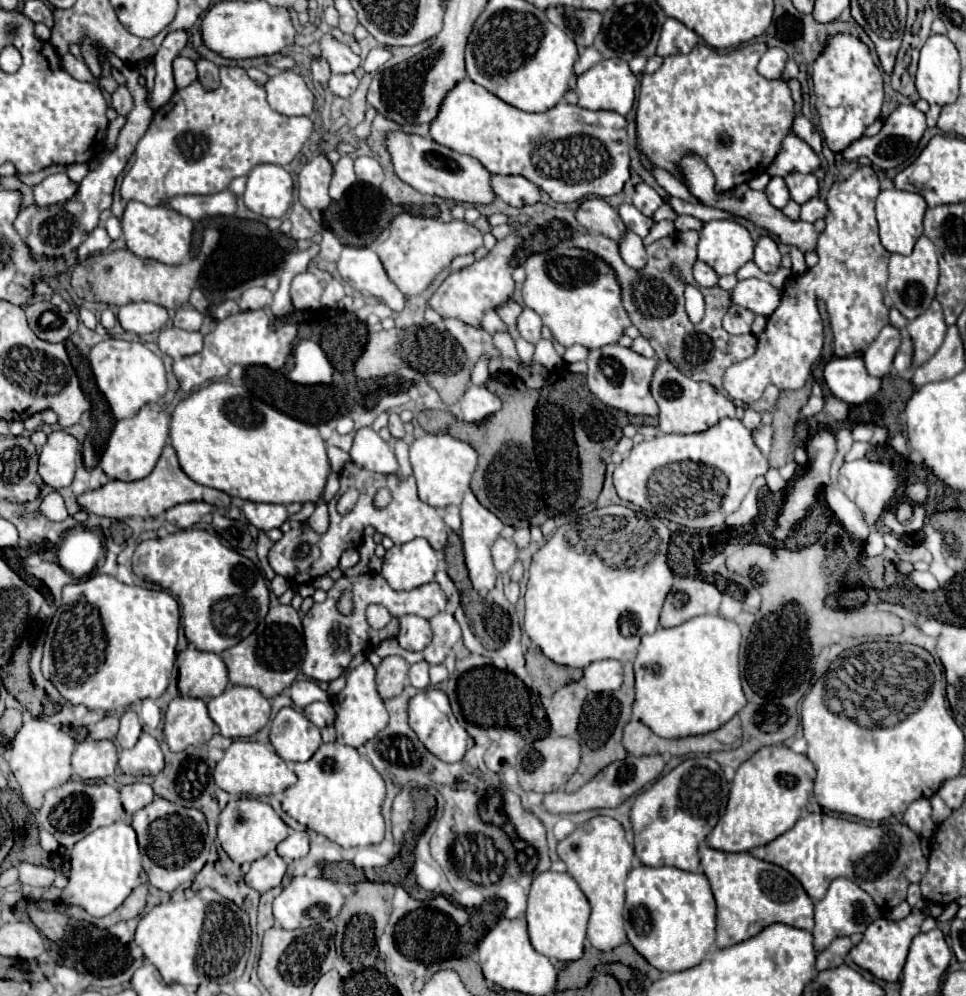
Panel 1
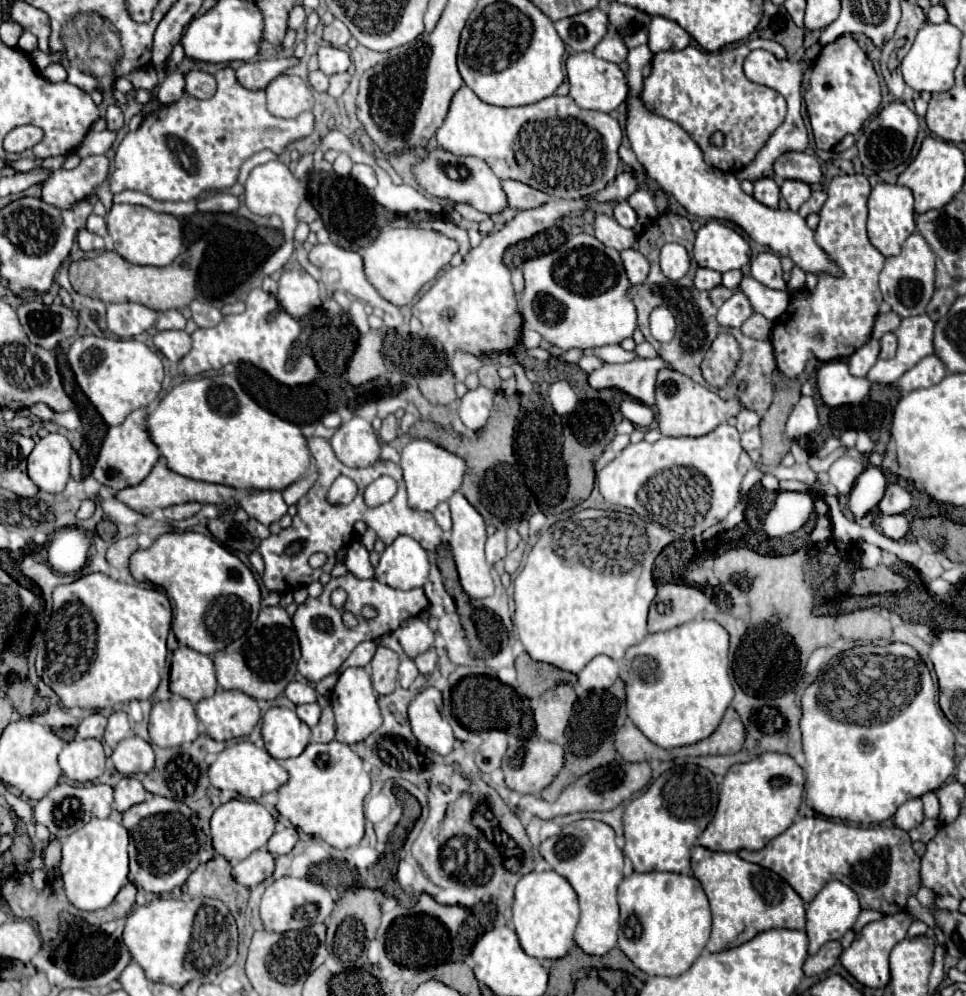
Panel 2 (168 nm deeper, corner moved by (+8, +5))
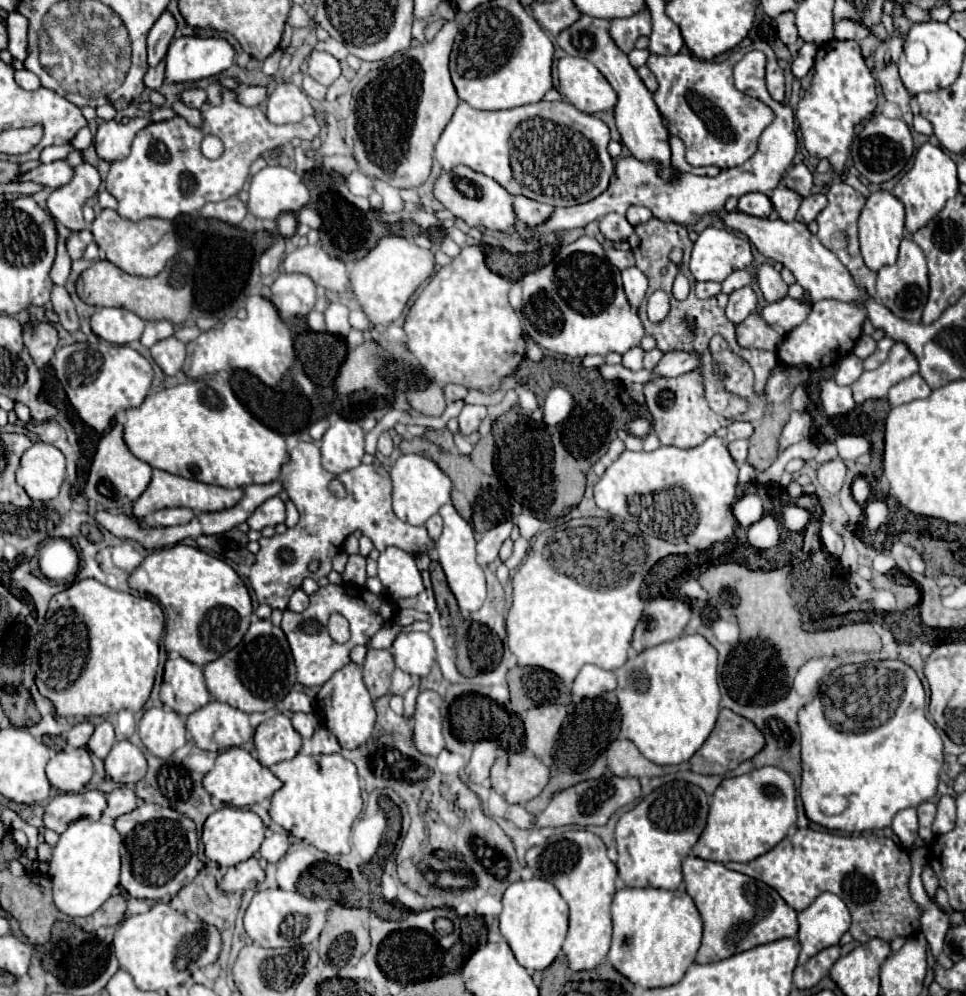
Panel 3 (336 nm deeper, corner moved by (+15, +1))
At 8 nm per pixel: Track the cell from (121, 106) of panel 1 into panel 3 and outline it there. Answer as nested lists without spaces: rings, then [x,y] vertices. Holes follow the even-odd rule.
[[[145,117],[131,119],[127,124],[117,123],[117,121],[101,123],[95,135],[97,155],[109,163],[121,157],[127,157],[135,135],[147,125],[149,125],[149,119]]]

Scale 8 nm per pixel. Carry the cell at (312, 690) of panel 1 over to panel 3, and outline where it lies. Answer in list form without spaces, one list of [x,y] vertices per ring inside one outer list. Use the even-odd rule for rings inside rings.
[[[291,691],[287,693],[287,697],[283,699],[283,707],[289,711],[303,711],[303,713],[311,713],[315,711],[315,701],[311,697],[307,697],[305,693],[299,691]]]

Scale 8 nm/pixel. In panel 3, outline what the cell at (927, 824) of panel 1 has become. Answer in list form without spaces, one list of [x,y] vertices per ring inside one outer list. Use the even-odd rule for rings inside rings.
[[[913,807],[909,809],[903,809],[895,815],[893,819],[893,825],[891,825],[893,833],[901,839],[901,843],[905,847],[911,847],[911,843],[915,841],[917,837],[917,811]]]

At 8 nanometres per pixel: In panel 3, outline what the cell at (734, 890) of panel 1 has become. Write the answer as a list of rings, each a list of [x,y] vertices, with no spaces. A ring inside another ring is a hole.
[[[689,855],[683,861],[683,881],[703,917],[703,943],[695,959],[697,963],[721,961],[769,941],[797,937],[797,911],[763,881],[731,871],[723,863],[699,859],[695,855]]]

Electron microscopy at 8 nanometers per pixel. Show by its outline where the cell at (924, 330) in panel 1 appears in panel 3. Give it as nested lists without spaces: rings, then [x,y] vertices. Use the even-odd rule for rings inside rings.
[[[895,341],[887,361],[873,371],[863,371],[863,375],[851,385],[853,397],[857,403],[863,403],[865,399],[883,399],[895,383],[917,371],[919,363],[911,349],[903,341]]]

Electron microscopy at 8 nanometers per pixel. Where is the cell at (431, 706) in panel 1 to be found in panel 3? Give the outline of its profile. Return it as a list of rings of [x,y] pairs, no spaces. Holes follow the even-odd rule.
[[[421,691],[417,707],[411,717],[413,721],[413,743],[425,755],[439,755],[445,749],[441,733],[441,697],[435,691]]]

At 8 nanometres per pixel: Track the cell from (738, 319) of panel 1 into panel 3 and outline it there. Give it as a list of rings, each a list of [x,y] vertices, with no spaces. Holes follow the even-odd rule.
[[[743,287],[743,289],[737,289],[729,295],[729,303],[727,303],[727,309],[725,309],[725,317],[733,323],[733,325],[739,325],[747,315],[751,315],[757,307],[757,297],[753,293],[751,287]]]

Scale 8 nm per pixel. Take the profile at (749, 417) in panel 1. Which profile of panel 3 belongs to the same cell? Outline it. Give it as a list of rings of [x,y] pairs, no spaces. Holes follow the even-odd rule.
[[[733,421],[729,427],[729,435],[727,441],[735,441],[735,439],[747,439],[753,433],[753,425],[749,421]]]

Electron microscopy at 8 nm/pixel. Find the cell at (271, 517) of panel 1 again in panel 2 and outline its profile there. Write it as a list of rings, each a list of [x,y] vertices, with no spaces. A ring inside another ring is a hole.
[[[260,491],[256,495],[246,493],[240,497],[240,507],[248,513],[250,519],[260,521],[262,525],[280,521],[288,513],[288,505],[284,503],[280,491]]]

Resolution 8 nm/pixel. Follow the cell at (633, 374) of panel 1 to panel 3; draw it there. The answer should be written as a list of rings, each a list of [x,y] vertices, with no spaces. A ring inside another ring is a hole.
[[[665,353],[663,359],[653,367],[655,377],[677,377],[693,371],[699,365],[693,353]]]

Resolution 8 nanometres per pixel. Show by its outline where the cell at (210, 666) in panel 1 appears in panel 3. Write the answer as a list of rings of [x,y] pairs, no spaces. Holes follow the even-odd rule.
[[[171,655],[165,663],[163,685],[159,693],[165,707],[173,709],[181,717],[201,709],[209,703],[209,691],[205,687],[203,669],[181,655]]]

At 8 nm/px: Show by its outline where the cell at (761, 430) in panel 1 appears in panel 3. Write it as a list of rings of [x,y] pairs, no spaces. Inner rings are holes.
[[[747,439],[731,441],[727,447],[729,447],[729,453],[731,453],[731,457],[735,459],[737,465],[741,465],[741,463],[747,461],[747,447],[749,447],[749,441]]]

